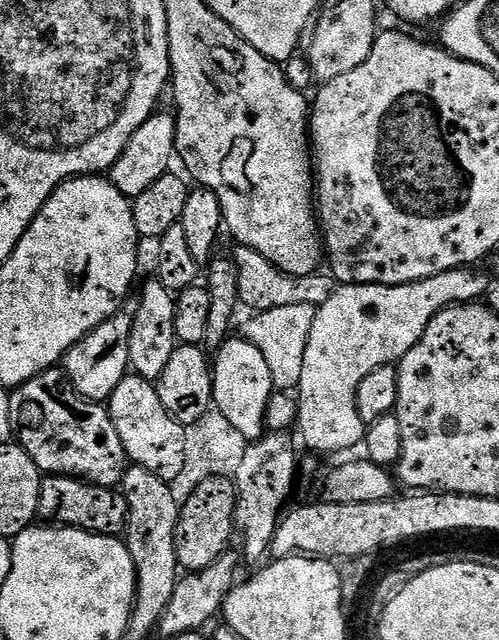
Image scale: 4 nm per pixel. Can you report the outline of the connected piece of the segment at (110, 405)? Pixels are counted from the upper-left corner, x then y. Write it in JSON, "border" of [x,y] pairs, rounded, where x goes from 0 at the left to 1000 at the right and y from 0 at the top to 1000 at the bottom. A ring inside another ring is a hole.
{"border":[[[271,583],[251,586],[244,595],[236,595],[236,608],[214,627],[216,650],[224,653],[228,670],[236,670],[236,689],[244,689],[244,702],[257,711],[259,719],[271,728],[293,733],[309,739],[325,752],[337,756],[349,752],[349,745],[365,736],[365,723],[371,719],[375,677],[371,663],[349,658],[341,645],[333,645],[333,638],[325,634],[325,625],[319,623],[313,613],[313,602],[307,594],[289,592]]]}

